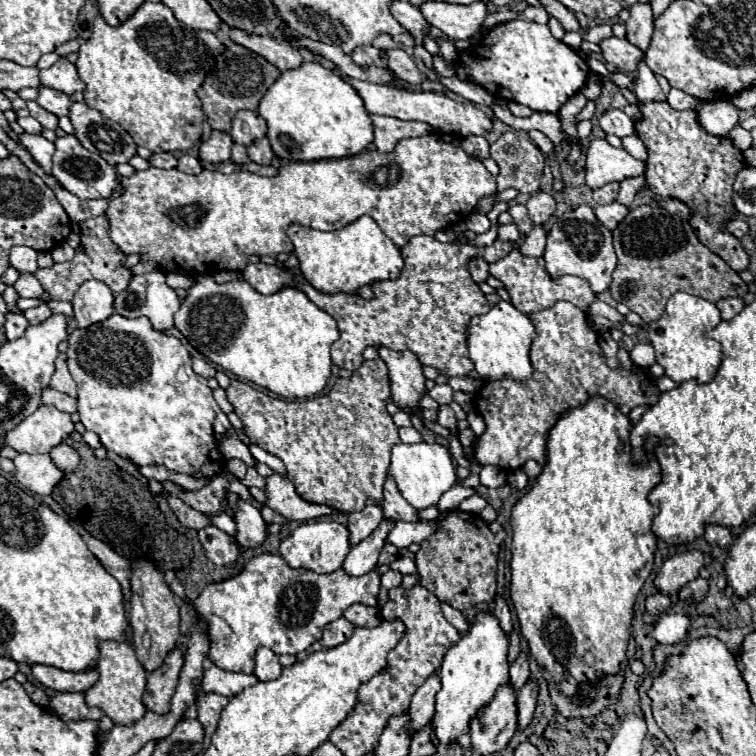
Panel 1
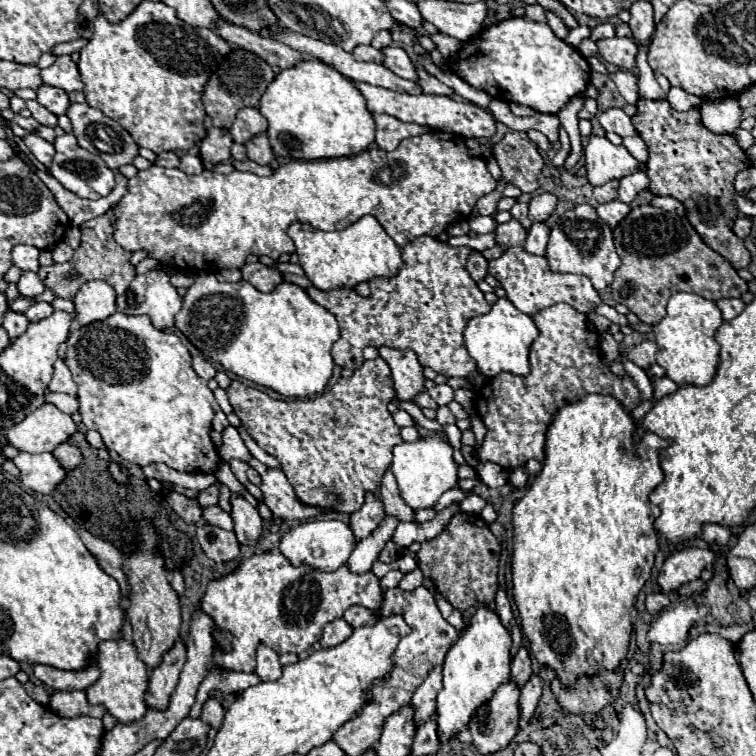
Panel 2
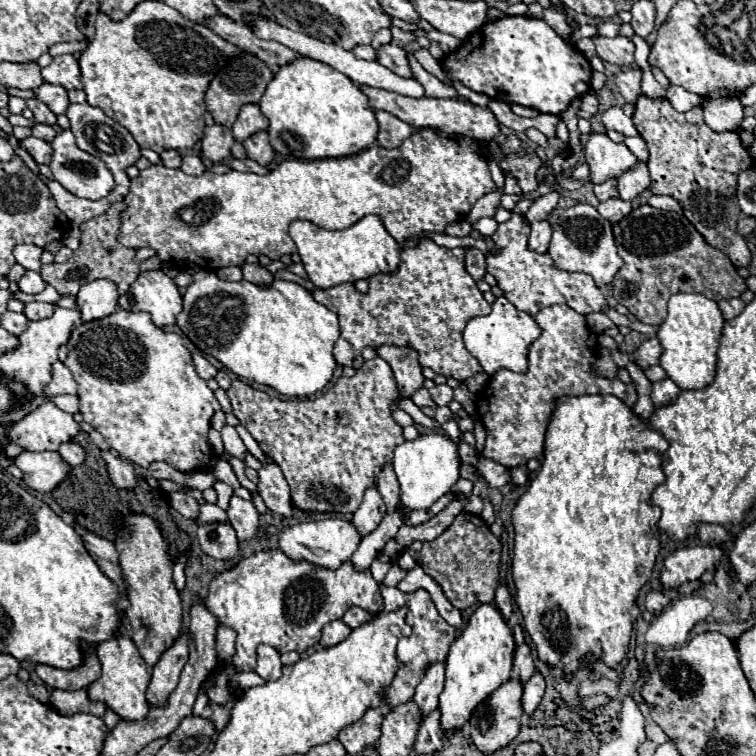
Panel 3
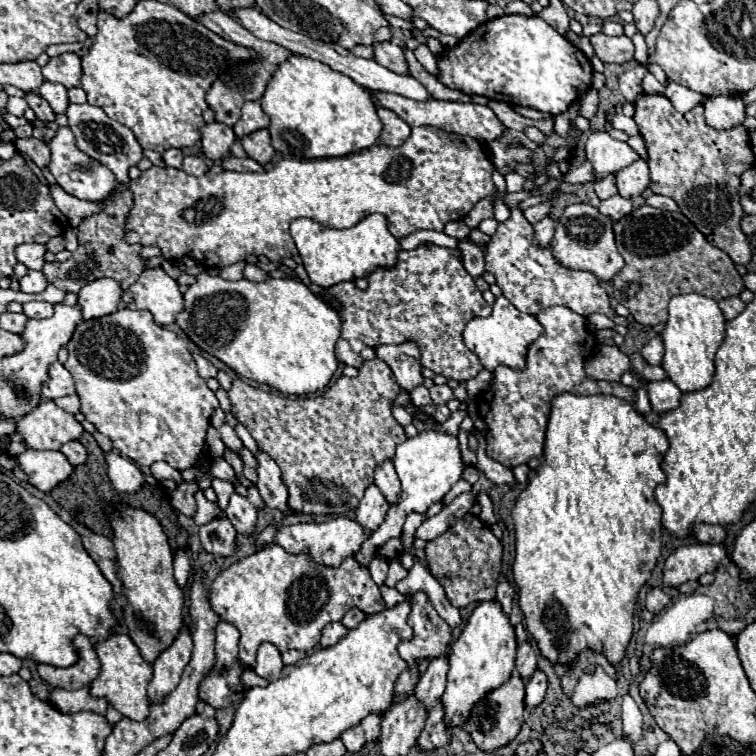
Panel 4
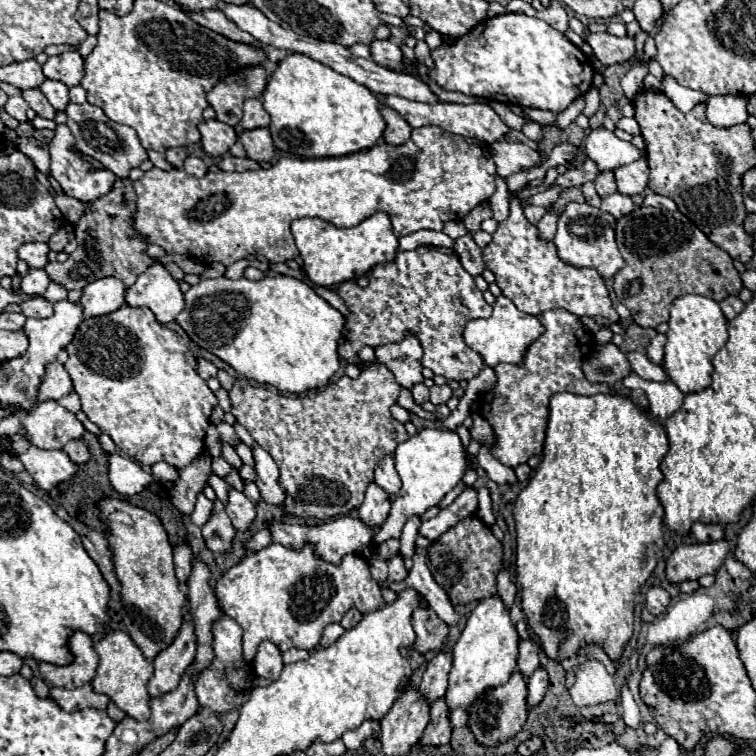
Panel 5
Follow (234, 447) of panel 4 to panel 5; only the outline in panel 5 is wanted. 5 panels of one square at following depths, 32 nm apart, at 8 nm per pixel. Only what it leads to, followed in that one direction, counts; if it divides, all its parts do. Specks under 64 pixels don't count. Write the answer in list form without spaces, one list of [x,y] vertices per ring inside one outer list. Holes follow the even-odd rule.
[[[226,422],[218,424],[218,432],[220,432],[222,440],[228,442],[230,446],[238,446],[240,444],[240,440],[238,440],[238,436],[236,436],[236,432],[234,432],[234,428],[230,424],[226,424]]]

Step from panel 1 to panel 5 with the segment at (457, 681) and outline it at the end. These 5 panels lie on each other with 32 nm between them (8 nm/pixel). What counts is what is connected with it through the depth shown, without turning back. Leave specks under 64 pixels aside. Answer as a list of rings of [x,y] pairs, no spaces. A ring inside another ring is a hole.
[[[498,596],[480,600],[472,610],[464,632],[452,646],[452,670],[448,674],[448,690],[444,694],[448,712],[456,708],[468,710],[470,704],[488,688],[496,688],[508,682],[516,668],[518,656],[518,632]]]

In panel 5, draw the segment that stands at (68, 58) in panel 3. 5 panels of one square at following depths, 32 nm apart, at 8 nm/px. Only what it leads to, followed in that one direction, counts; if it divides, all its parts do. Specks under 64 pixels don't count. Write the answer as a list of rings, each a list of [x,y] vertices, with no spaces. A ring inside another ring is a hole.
[[[64,52],[60,56],[50,56],[42,70],[46,78],[58,80],[72,88],[84,78],[84,58],[78,52]]]

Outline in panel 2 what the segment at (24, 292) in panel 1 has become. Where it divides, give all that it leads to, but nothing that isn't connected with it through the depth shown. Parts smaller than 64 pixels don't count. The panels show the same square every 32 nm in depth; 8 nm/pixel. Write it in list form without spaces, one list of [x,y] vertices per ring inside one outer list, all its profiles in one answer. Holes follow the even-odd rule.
[[[24,272],[20,280],[16,282],[16,286],[18,286],[20,296],[24,298],[34,298],[44,292],[44,284],[40,284],[40,278],[34,272]]]

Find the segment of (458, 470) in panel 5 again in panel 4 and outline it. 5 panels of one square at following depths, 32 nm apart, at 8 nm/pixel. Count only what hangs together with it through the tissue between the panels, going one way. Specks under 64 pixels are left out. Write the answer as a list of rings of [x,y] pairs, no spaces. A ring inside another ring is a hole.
[[[426,430],[420,432],[416,438],[410,438],[406,442],[402,442],[396,448],[396,454],[392,458],[396,474],[402,482],[402,492],[398,496],[398,502],[388,510],[384,522],[380,524],[380,528],[376,528],[376,532],[372,532],[362,548],[354,554],[354,560],[360,566],[368,566],[370,560],[378,554],[378,550],[390,540],[400,536],[404,520],[410,512],[426,512],[434,502],[442,500],[448,490],[460,480],[462,476],[462,458],[460,458],[460,448],[458,448],[458,438],[446,434],[446,432],[438,432],[438,430]]]

